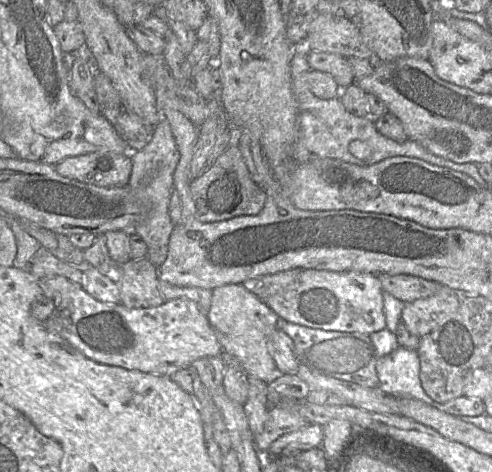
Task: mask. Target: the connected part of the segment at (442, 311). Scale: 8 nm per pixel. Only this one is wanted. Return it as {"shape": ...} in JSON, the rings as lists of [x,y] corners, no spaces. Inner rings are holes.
{"shape":[[[441,285],[439,291],[432,296],[417,299],[404,304],[401,320],[415,336],[422,337],[446,322],[458,309],[461,293]]]}

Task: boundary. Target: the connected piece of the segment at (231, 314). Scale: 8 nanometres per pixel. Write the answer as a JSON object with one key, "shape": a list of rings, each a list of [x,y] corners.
{"shape":[[[226,284],[212,290],[209,322],[215,331],[223,353],[234,358],[248,377],[256,377],[269,384],[269,376],[277,367],[268,351],[268,338],[278,328],[281,319],[267,304],[242,284]]]}

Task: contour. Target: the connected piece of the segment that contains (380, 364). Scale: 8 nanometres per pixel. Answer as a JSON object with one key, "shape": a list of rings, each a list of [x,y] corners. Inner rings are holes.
{"shape":[[[399,346],[390,354],[378,357],[376,371],[378,387],[384,393],[421,400],[440,410],[441,404],[431,399],[421,385],[417,350]]]}

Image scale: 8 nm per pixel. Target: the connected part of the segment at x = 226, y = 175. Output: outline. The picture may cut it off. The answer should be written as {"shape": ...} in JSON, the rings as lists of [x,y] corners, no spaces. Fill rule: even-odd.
{"shape":[[[229,145],[214,164],[191,181],[196,217],[201,222],[219,222],[237,216],[256,215],[265,205],[266,193],[253,181],[238,145]]]}

